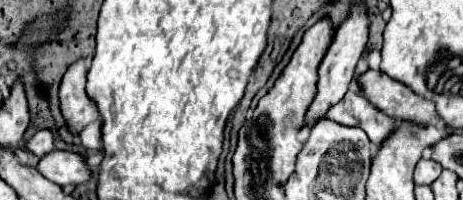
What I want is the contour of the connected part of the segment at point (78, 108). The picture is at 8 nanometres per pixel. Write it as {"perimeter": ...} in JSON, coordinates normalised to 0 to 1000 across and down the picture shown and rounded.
{"perimeter":[[[175,290],[149,330],[132,400],[127,490],[132,490],[132,560],[158,660],[175,660],[192,610],[214,590],[214,550],[197,490],[188,490],[184,400],[192,350],[197,290]]]}

